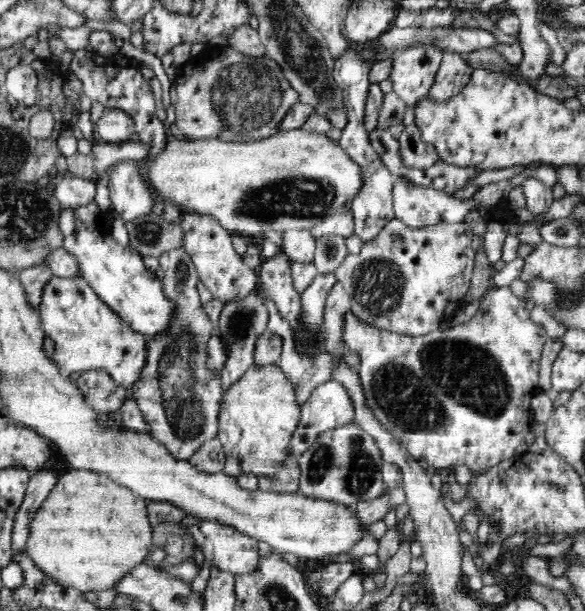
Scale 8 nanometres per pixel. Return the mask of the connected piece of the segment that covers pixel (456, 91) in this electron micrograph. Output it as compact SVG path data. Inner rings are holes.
M444 51L434 85L430 89L428 101L448 102L450 97L459 95L470 82L475 69L469 64L466 52Z

